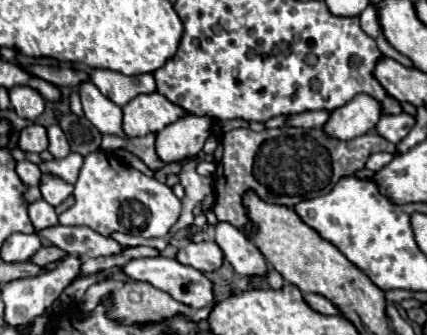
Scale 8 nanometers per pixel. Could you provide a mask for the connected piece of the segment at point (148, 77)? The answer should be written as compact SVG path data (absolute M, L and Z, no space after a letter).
M89 69L89 81L115 105L123 107L127 101L141 93L153 93L155 91L155 79L151 73L137 75L137 77L125 77L117 71L109 69Z

